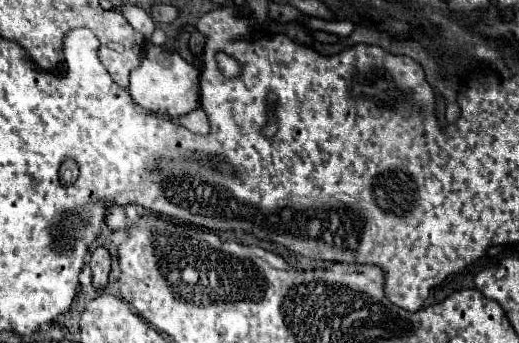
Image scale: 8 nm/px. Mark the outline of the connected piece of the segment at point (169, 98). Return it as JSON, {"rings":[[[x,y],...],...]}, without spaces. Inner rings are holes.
{"rings":[[[149,45],[141,65],[131,71],[129,93],[137,105],[157,115],[187,115],[189,111],[199,107],[199,71],[189,65],[179,53]]]}

